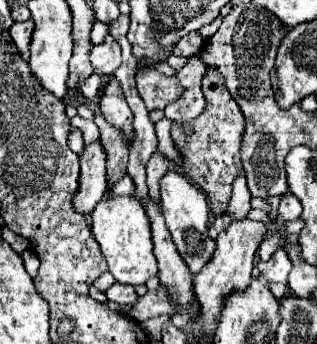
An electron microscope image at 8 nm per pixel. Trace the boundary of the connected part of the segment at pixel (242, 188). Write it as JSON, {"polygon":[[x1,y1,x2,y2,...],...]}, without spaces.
{"polygon":[[244,171,234,179,234,191,232,191,232,201,228,205,228,213,232,217,244,217,248,215,250,211,250,191,248,191,248,185,246,185,246,177,244,177]]}

